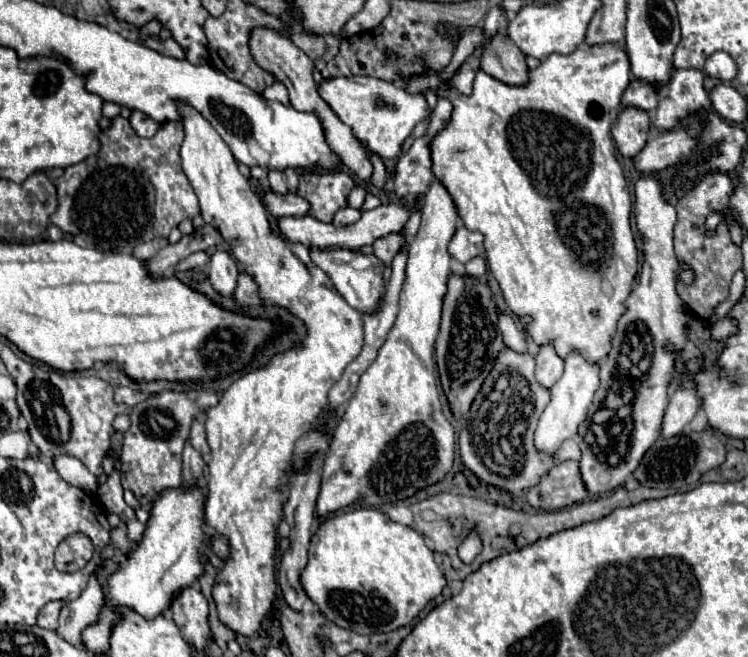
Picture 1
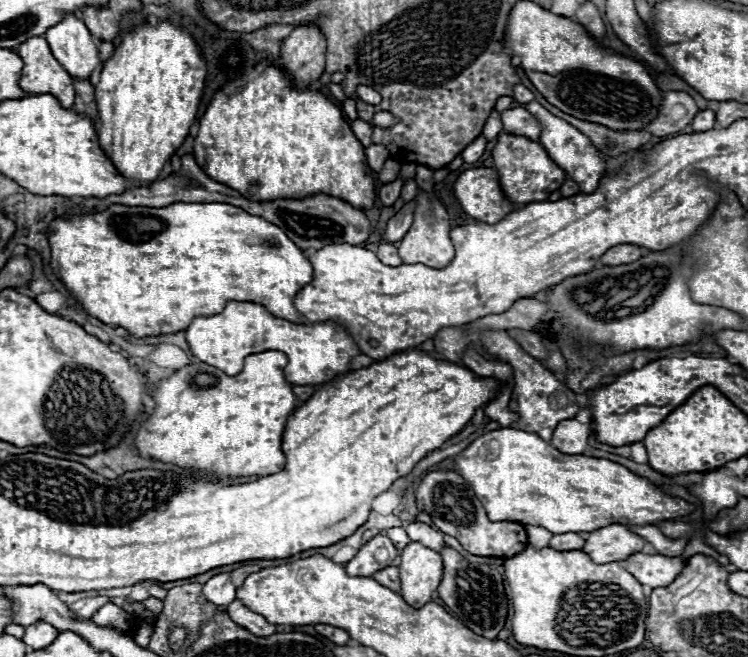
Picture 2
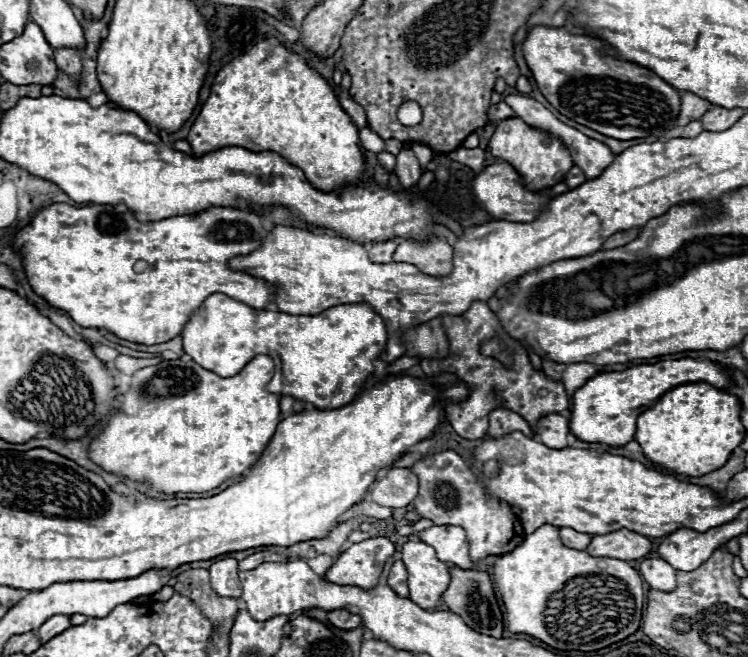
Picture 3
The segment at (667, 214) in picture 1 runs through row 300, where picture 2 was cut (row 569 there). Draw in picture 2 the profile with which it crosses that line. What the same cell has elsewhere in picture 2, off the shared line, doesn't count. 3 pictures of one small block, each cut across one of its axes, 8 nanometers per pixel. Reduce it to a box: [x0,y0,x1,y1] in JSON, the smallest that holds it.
[620,552,686,588]

